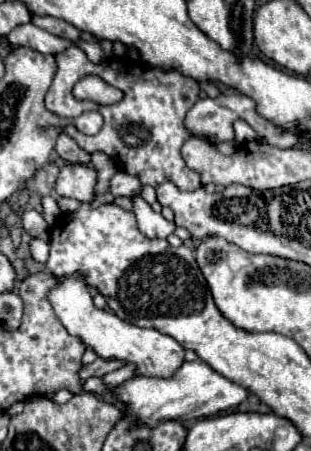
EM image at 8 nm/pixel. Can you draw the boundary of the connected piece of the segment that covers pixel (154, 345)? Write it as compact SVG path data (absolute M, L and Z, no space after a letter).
M70 274L66 278L58 278L58 284L48 292L48 302L52 304L58 320L66 326L66 330L74 336L80 336L82 342L96 350L102 358L118 358L138 366L138 374L142 376L158 376L170 378L184 362L184 348L170 336L154 330L140 328L120 320L110 310L100 310L92 302L90 286L86 284L84 274Z

